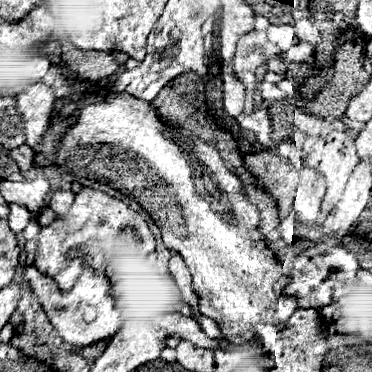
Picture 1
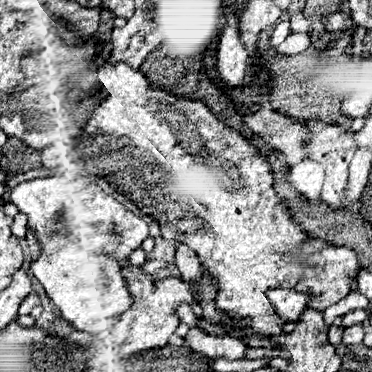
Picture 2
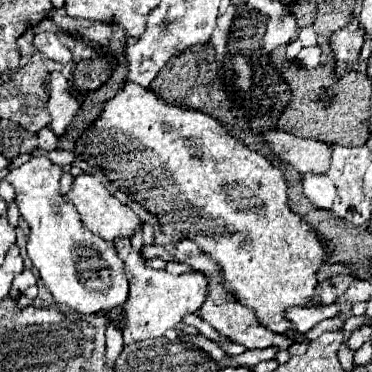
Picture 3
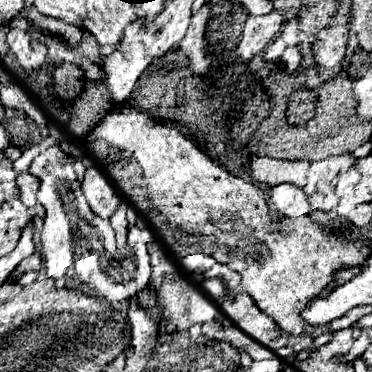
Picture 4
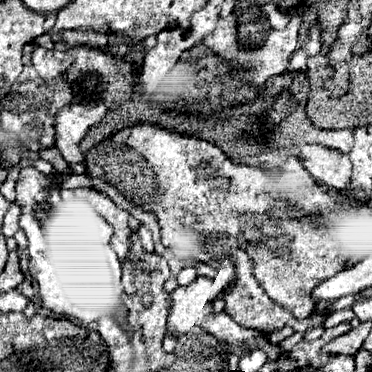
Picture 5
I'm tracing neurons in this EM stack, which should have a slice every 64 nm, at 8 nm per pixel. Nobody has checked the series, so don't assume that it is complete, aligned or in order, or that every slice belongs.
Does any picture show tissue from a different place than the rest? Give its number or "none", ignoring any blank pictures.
none

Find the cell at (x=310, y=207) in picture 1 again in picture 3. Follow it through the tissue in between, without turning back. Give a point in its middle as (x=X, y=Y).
(x=320, y=191)

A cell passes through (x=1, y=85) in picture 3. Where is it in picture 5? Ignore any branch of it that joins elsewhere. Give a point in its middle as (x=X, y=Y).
(x=29, y=110)

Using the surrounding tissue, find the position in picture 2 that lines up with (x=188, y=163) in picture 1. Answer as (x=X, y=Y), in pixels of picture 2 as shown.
(x=173, y=132)

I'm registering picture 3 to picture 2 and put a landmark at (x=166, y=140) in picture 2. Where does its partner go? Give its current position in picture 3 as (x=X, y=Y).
(x=174, y=158)

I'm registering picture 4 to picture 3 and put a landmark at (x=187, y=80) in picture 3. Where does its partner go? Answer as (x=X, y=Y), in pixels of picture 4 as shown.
(x=159, y=94)

